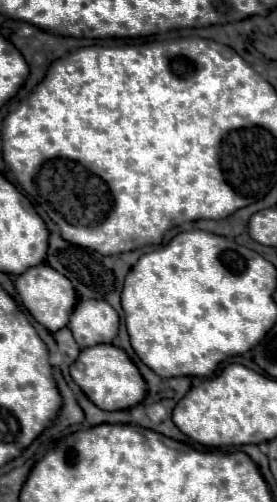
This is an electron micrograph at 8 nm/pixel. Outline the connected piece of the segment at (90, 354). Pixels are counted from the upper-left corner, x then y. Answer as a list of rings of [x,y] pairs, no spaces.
[[[97,344],[81,350],[79,358],[71,364],[69,374],[75,384],[87,394],[87,398],[101,410],[125,410],[145,398],[145,382],[137,366],[121,348],[113,344]]]

